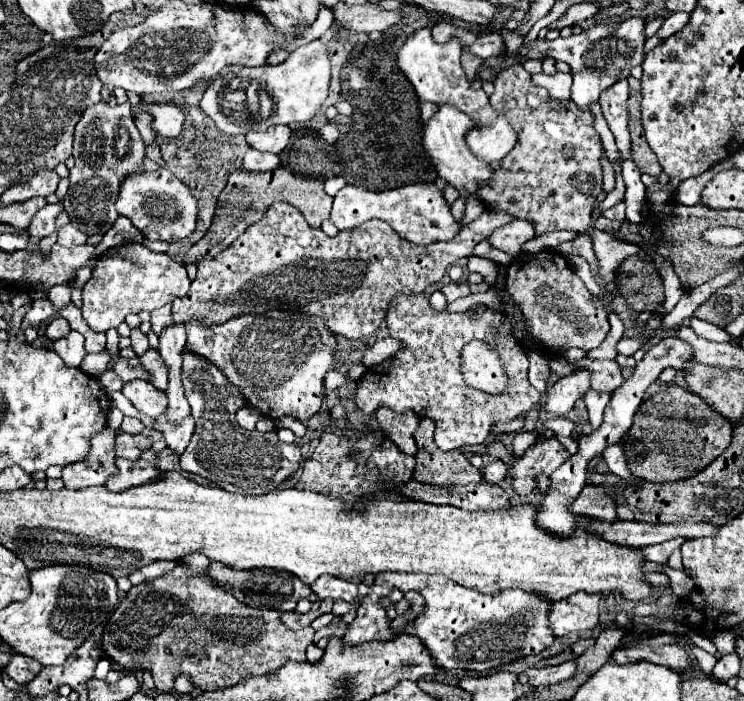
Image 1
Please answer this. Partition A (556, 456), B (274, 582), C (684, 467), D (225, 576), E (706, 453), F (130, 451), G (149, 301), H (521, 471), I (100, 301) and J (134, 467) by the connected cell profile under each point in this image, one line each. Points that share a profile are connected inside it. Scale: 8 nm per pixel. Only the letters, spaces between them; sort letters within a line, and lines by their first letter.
A H
B D
C E
F
G I
J

